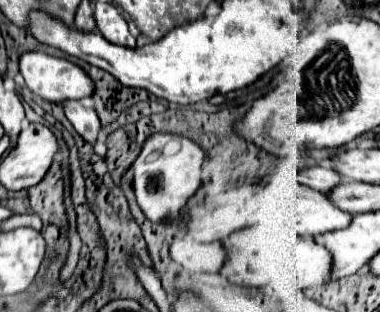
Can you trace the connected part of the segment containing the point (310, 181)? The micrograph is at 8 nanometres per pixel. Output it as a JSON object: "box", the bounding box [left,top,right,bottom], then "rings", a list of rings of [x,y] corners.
{"box":[297,167,341,191],"rings":[[[309,167],[297,175],[297,181],[305,187],[315,189],[315,191],[329,191],[331,187],[335,187],[341,181],[341,177],[333,169]]]}

